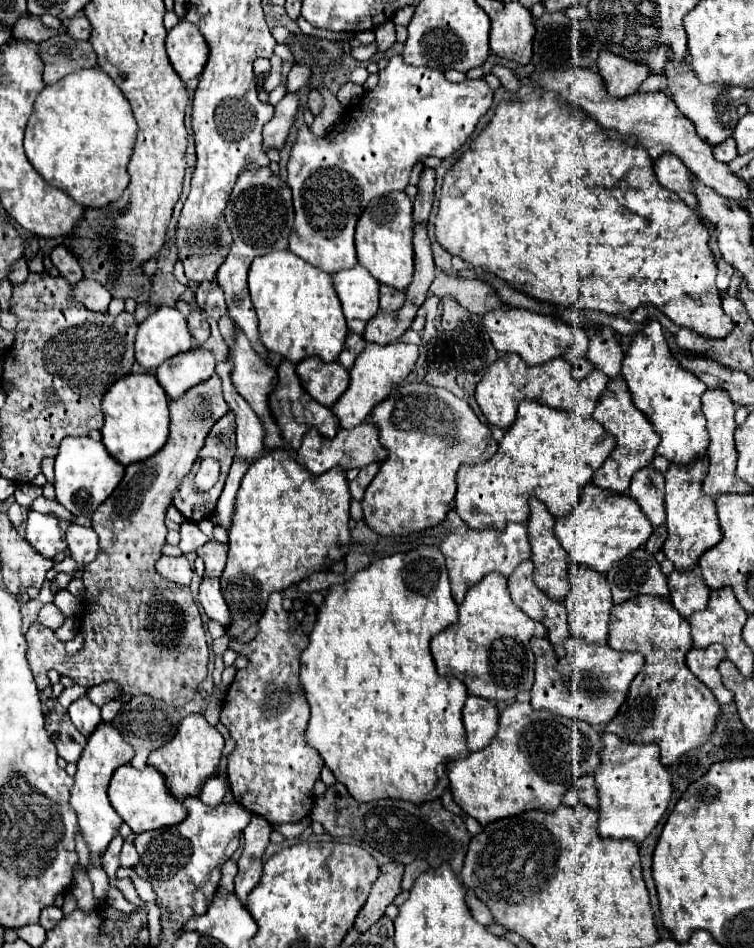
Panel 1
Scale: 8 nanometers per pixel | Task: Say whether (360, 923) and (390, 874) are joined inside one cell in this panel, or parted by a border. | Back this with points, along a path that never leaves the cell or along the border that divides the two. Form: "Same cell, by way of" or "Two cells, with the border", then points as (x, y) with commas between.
Same cell, by way of (373, 899)

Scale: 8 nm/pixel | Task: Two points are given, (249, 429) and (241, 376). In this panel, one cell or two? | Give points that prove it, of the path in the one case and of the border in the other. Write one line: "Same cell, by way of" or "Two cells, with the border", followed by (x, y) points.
Two cells, with the border (226, 358), (231, 362), (232, 371), (230, 376), (235, 389), (261, 418), (261, 423), (263, 423), (266, 431), (266, 450)

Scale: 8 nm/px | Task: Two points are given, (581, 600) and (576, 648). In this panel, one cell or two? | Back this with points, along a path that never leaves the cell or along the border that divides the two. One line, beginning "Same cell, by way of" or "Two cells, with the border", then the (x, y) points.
Two cells, with the border (570, 636), (575, 636), (584, 639), (586, 642), (589, 643), (607, 644)

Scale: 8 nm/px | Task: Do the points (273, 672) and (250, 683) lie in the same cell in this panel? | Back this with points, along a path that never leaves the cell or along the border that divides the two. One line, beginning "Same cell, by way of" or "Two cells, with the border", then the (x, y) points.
Same cell, by way of (274, 676)

